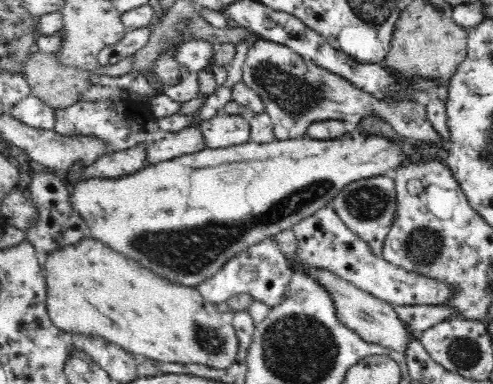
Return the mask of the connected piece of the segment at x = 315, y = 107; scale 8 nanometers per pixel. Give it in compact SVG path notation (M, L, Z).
M263 38L256 40L247 51L242 67L242 81L261 96L265 111L273 122L275 140L307 137L309 125L318 121L339 120L356 127L365 118L379 118L391 125L400 138L434 141L447 153L446 142L428 120L426 105L409 97L394 99L367 93L348 79L327 71L287 46Z

